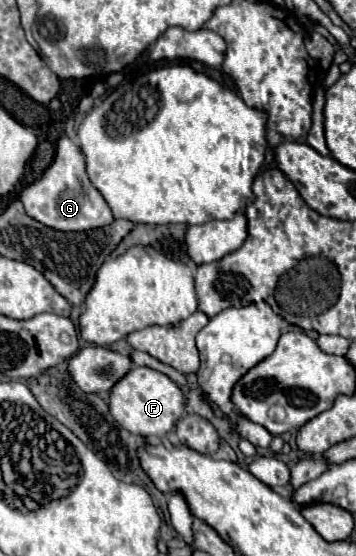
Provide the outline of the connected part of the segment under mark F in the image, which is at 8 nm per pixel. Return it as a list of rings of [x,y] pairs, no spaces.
[[[132,366],[130,372],[120,378],[110,390],[110,414],[122,428],[140,436],[164,438],[168,430],[174,428],[176,420],[184,412],[184,398],[180,388],[162,372],[144,366]]]

